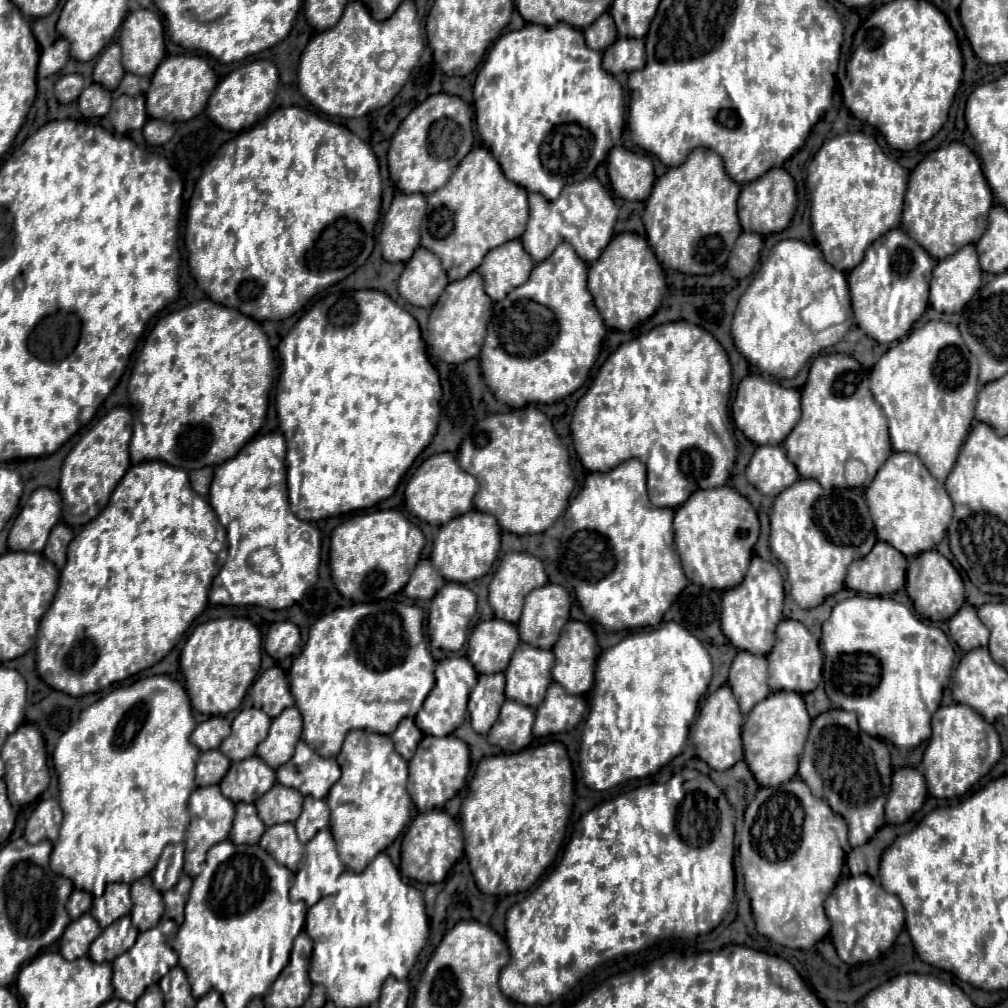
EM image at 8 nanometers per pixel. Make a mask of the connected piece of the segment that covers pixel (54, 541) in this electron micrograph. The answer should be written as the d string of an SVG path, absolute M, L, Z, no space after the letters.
M58 524L58 526L52 530L52 534L50 534L48 542L46 542L44 556L46 556L50 562L54 562L54 566L56 566L58 570L62 570L64 564L66 564L66 548L68 548L68 544L70 544L72 538L74 538L72 530L70 530L68 526L64 526L64 524Z

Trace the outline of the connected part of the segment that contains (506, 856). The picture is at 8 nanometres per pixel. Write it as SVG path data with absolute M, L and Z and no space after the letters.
M548 742L530 746L518 754L486 756L478 762L474 778L468 784L468 794L462 800L460 826L466 840L466 858L478 888L484 894L504 896L528 890L542 872L554 862L564 834L568 816L572 810L574 776L572 764L562 742Z

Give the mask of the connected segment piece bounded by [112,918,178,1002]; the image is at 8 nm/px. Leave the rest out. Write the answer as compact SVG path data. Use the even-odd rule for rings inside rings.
M162 918L156 928L150 928L146 932L140 932L136 944L126 954L120 954L112 962L112 968L114 968L112 984L114 984L114 996L116 998L122 998L126 1002L136 1002L150 984L160 982L160 978L170 968L174 968L178 964L178 954L168 946L168 942L174 938L176 930L178 930L178 924L174 920Z

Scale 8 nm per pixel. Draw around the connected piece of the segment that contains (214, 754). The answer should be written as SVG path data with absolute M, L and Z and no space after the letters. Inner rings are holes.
M220 750L202 752L196 766L196 784L198 786L218 784L228 768L230 768L230 760Z

